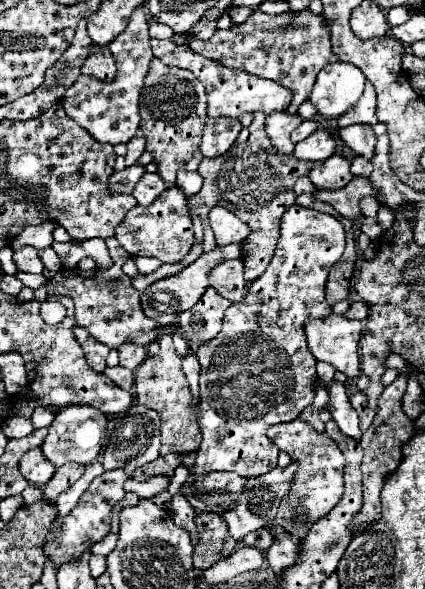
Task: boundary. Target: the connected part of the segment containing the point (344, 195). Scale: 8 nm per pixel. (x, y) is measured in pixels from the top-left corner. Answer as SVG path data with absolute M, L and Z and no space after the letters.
M352 178L352 182L336 192L322 192L322 190L316 190L314 196L322 202L328 202L332 204L344 218L352 220L352 222L358 222L362 218L362 212L360 212L360 198L362 196L368 196L372 194L374 196L374 188L370 184L368 178Z

